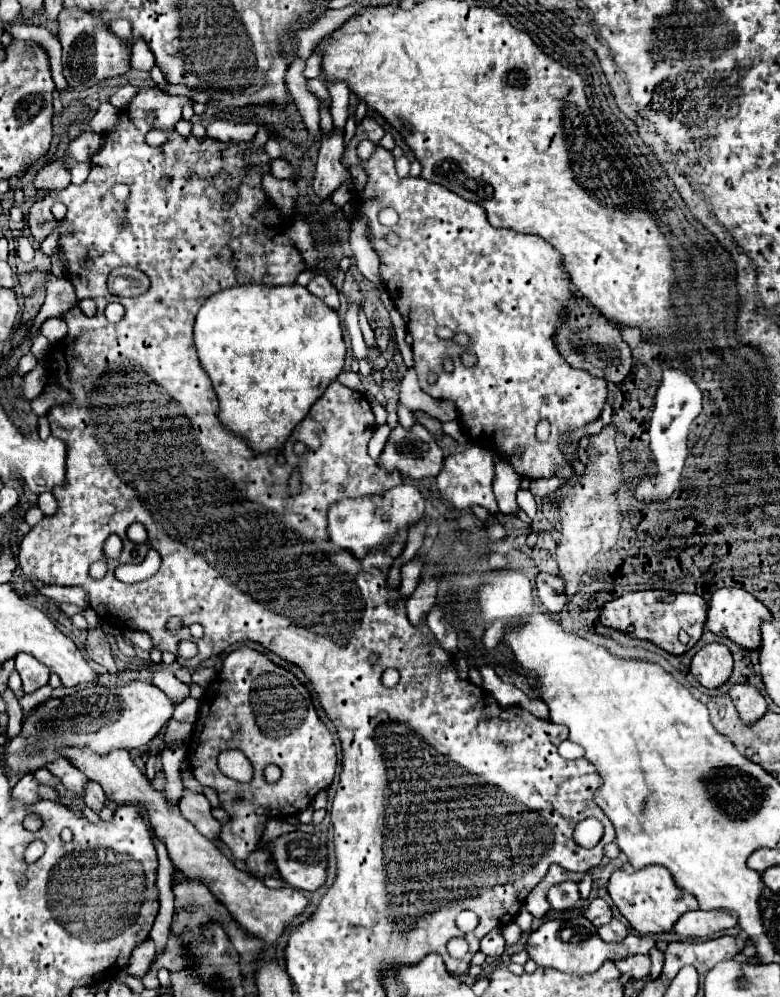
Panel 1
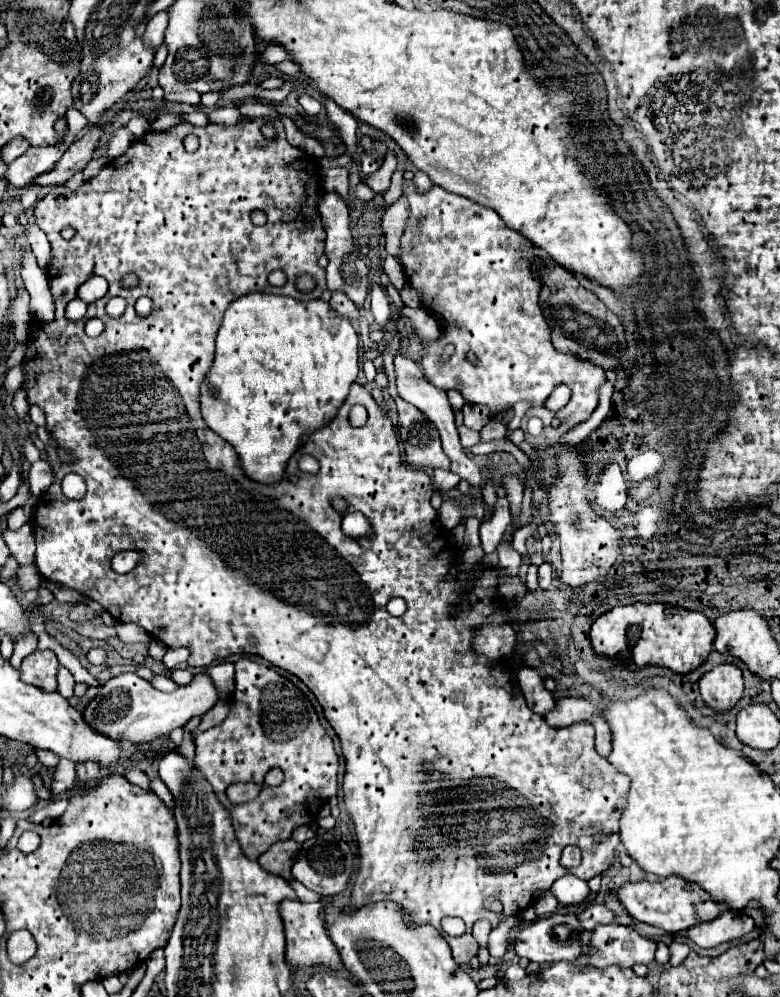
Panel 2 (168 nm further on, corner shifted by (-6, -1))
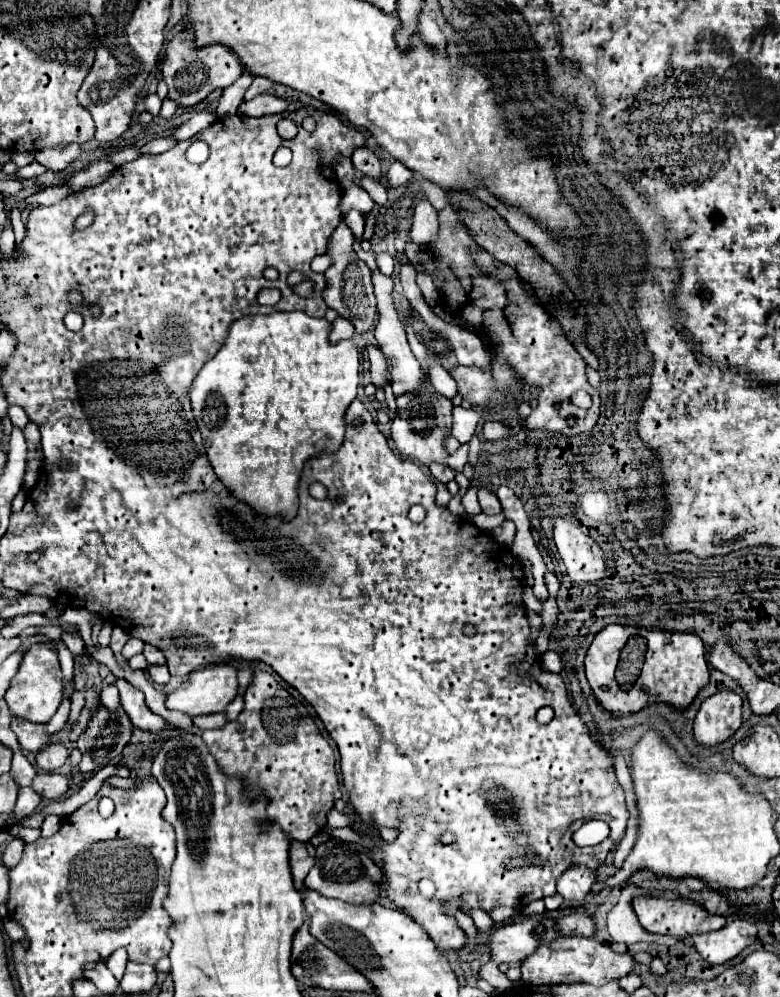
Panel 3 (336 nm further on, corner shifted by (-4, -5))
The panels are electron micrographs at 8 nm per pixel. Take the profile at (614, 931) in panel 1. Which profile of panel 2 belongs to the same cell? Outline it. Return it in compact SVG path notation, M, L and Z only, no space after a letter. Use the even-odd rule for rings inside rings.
M608 923L608 925L598 925L592 933L590 945L594 947L594 955L584 955L576 961L576 965L594 965L594 967L608 967L608 965L618 965L618 967L634 967L636 963L650 965L654 961L656 953L656 943L652 939L640 937L632 927L618 925L618 923Z

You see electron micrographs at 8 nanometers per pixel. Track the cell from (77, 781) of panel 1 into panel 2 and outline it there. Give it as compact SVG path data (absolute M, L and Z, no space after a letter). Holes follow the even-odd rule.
M62 759L62 761L56 765L50 791L52 791L54 795L56 795L56 793L64 793L64 791L72 789L74 781L76 781L76 765L70 763L68 759Z

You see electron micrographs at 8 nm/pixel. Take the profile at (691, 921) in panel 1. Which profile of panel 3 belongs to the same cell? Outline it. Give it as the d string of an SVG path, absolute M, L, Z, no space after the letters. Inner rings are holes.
M730 917L726 927L712 933L700 933L694 935L694 947L696 951L710 963L710 965L722 965L736 955L740 955L746 947L750 947L756 941L758 929L756 923L750 919Z

